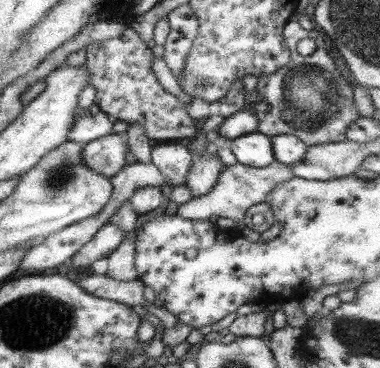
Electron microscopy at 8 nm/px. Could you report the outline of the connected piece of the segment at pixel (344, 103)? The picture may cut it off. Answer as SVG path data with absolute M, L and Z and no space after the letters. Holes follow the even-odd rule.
M290 18L283 26L283 40L289 50L288 62L276 72L260 76L254 89L261 96L259 100L270 106L266 116L258 121L257 131L267 137L292 135L299 138L307 147L344 141L346 129L359 117L359 114L352 100L353 88L350 88L350 84L334 68L332 58L328 58L329 42L320 31L302 29L296 18ZM304 38L313 39L316 44L316 48L307 56L297 53L295 49L297 42Z

